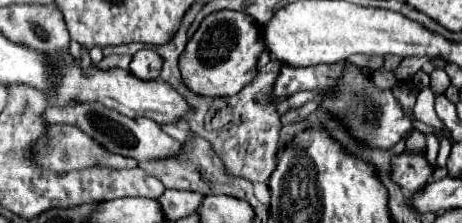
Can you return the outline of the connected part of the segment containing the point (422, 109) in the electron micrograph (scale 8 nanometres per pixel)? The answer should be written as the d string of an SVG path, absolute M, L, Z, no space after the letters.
M427 87L419 91L416 104L414 106L414 116L426 125L441 130L444 124L439 119L434 109L435 94Z

